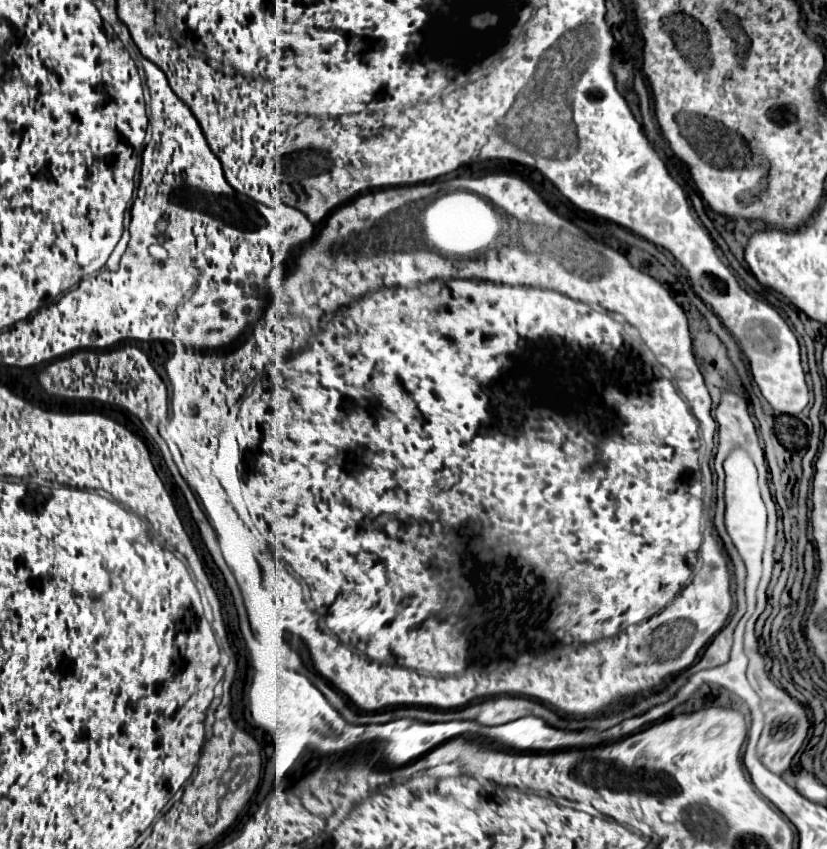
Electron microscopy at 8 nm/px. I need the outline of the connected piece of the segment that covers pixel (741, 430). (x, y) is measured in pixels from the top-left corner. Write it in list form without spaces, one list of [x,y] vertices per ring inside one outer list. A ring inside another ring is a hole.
[[[721,390],[721,400],[717,406],[717,424],[719,424],[719,450],[715,456],[715,472],[719,474],[719,486],[723,482],[723,460],[735,446],[743,446],[755,460],[755,466],[767,466],[763,462],[763,448],[759,444],[753,420],[747,410],[747,402],[731,392]]]

